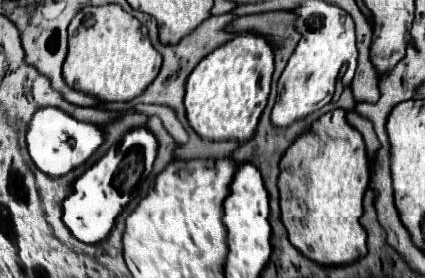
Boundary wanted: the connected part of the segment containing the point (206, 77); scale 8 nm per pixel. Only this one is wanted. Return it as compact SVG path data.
M240 33L206 55L186 81L184 105L194 131L210 141L250 139L268 101L272 71L272 47L262 35L256 33Z

